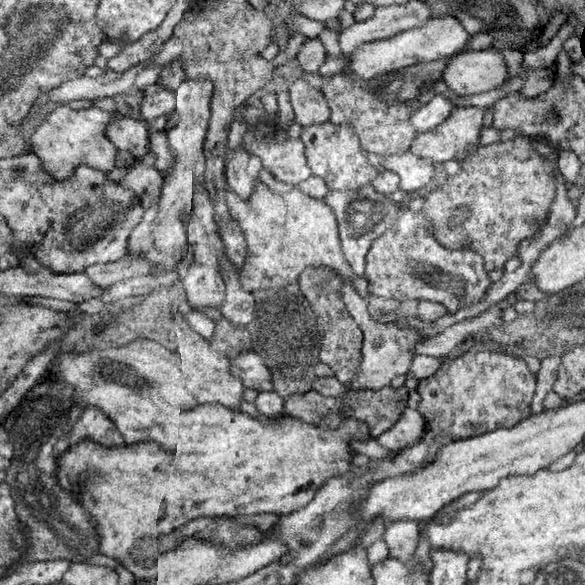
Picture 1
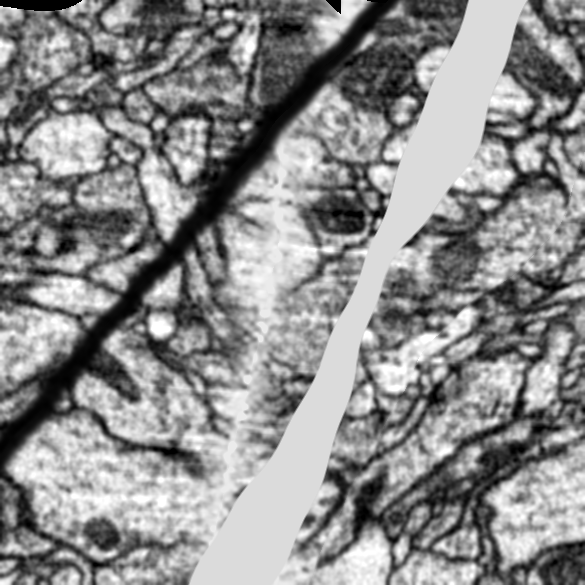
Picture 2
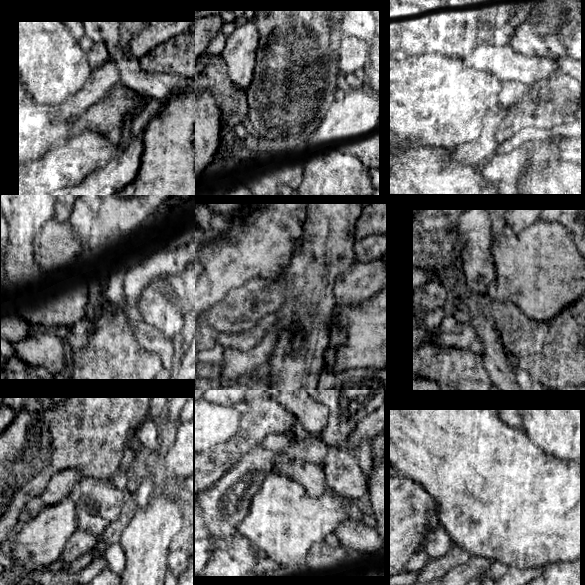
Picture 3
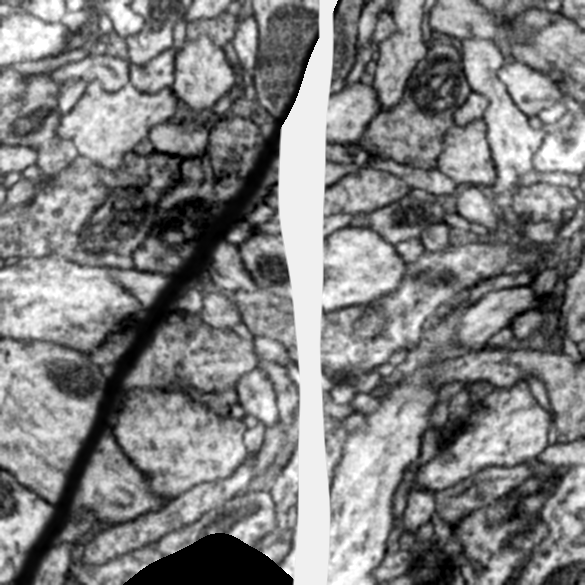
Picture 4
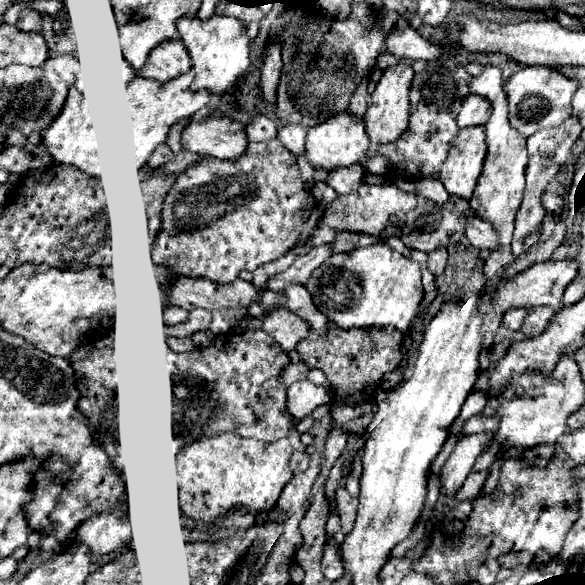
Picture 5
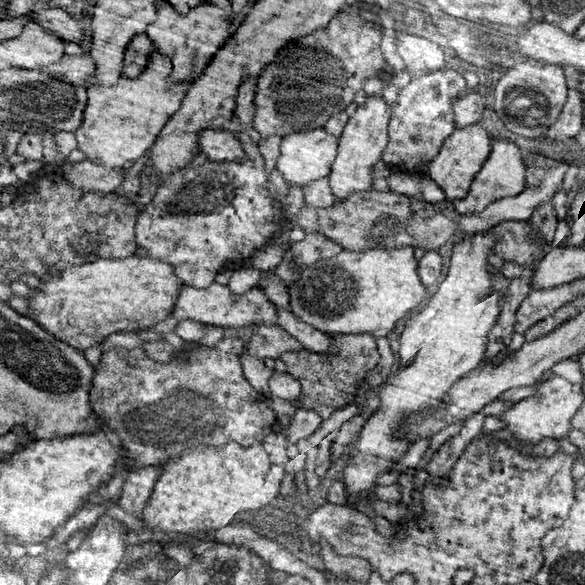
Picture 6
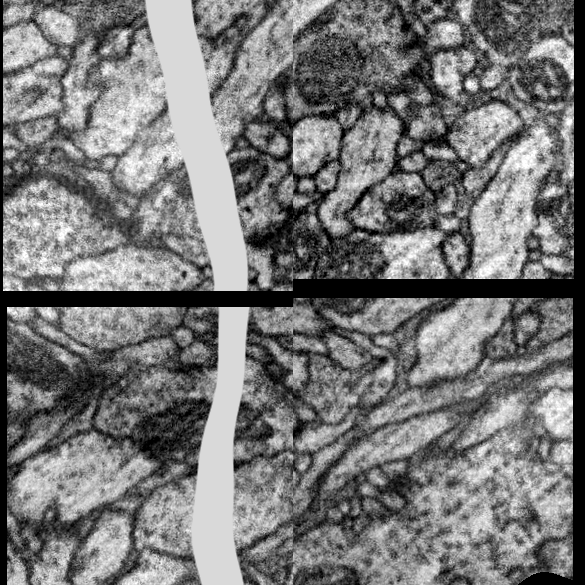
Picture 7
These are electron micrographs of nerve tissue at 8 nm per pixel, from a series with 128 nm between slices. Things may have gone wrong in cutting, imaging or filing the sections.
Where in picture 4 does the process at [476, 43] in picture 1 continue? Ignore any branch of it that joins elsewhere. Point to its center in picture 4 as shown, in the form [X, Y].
[411, 134]

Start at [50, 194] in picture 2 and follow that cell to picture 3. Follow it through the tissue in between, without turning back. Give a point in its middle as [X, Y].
[230, 569]

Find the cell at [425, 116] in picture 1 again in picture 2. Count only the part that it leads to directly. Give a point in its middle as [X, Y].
[403, 109]

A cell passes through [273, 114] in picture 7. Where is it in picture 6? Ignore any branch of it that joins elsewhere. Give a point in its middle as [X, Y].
[244, 111]

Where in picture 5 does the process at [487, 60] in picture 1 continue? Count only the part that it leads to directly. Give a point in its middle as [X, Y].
[539, 99]

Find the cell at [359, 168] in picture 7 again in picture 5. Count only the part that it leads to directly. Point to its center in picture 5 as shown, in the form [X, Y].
[388, 118]

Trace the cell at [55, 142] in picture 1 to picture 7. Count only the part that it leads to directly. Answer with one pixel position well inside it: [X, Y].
[137, 88]

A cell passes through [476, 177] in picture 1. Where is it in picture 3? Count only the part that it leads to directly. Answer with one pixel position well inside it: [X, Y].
[107, 402]

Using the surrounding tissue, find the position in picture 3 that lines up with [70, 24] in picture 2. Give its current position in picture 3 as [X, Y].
[276, 392]

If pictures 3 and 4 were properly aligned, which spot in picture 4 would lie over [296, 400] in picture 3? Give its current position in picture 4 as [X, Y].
[110, 10]

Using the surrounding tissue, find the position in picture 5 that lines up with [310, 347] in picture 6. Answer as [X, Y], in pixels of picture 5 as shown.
[333, 345]

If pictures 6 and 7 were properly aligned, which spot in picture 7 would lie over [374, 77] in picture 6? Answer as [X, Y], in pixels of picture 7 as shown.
[386, 54]

